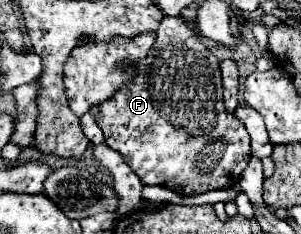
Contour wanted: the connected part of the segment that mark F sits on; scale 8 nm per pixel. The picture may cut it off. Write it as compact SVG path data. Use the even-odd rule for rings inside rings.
M165 16L153 48L149 50L147 58L139 62L139 76L127 86L123 86L107 102L107 110L111 112L105 112L103 104L103 114L97 122L105 134L107 146L123 154L123 158L143 184L167 186L183 196L231 188L239 182L239 176L251 158L251 148L249 134L243 122L225 112L221 94L221 72L215 54L211 54L201 44L197 32L185 26L181 18Z

